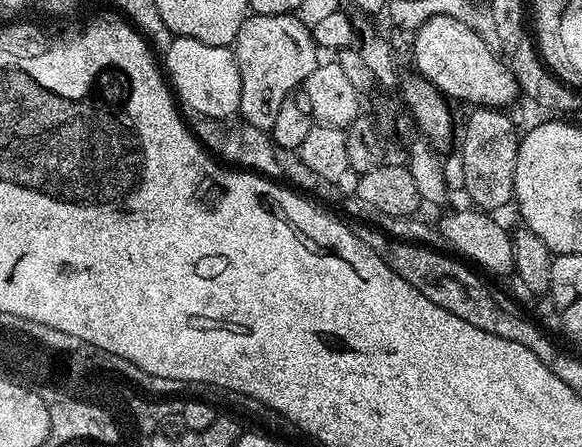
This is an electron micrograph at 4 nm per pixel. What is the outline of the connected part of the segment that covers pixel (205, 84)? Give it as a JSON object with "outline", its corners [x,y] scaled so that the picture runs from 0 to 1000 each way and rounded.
{"outline":[[[301,83],[297,96],[282,112],[282,128],[285,128],[285,145],[282,136],[284,170],[289,174],[304,224],[314,237],[320,233],[328,244],[328,255],[369,266],[395,266],[409,253],[416,188],[412,186],[412,159],[402,130],[400,107],[385,101],[344,96],[344,87]]]}

